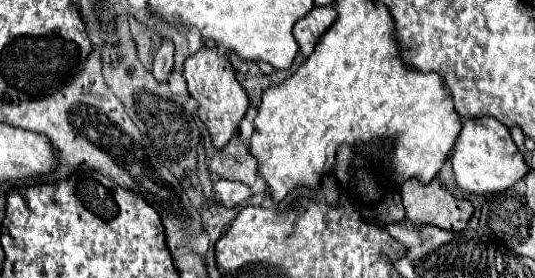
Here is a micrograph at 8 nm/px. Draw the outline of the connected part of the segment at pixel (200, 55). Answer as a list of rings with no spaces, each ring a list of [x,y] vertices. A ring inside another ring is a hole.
[[[202,47],[196,55],[186,59],[184,79],[188,83],[188,93],[198,101],[198,117],[206,125],[212,137],[212,145],[222,149],[236,135],[248,109],[248,97],[236,81],[228,57],[218,53],[218,47]]]

